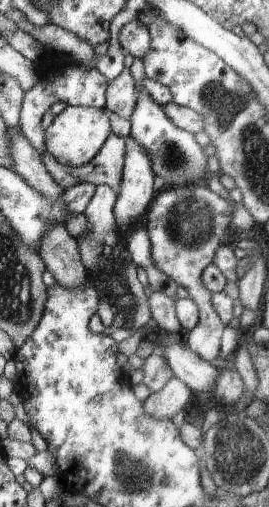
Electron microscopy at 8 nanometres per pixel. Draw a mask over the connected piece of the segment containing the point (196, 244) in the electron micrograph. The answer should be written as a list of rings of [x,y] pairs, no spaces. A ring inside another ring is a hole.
[[[195,182],[183,187],[166,186],[162,188],[150,203],[143,221],[147,231],[149,231],[151,255],[155,267],[165,275],[169,275],[171,279],[175,280],[175,283],[178,283],[181,287],[185,287],[188,290],[188,297],[198,305],[199,319],[197,325],[184,333],[184,338],[186,344],[190,347],[189,349],[199,354],[199,357],[206,359],[208,362],[211,362],[215,357],[220,355],[221,338],[226,325],[221,321],[221,318],[217,315],[213,307],[213,294],[205,287],[202,273],[208,265],[214,263],[217,250],[222,245],[232,243],[231,237],[233,237],[233,233],[231,233],[231,222],[235,210],[236,203],[233,200],[221,197],[203,182]]]

